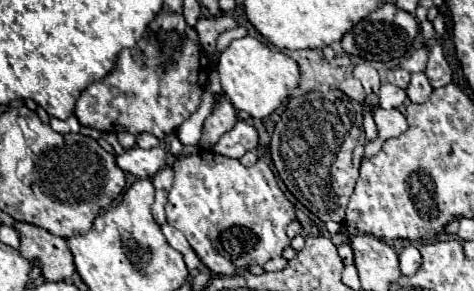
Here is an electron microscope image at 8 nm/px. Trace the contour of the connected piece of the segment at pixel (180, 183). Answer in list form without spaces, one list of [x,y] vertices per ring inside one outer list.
[[[200,151],[172,161],[174,183],[168,191],[168,225],[186,235],[200,261],[218,275],[244,275],[250,265],[280,257],[290,245],[286,227],[296,219],[292,203],[264,161],[244,167],[238,159]]]

